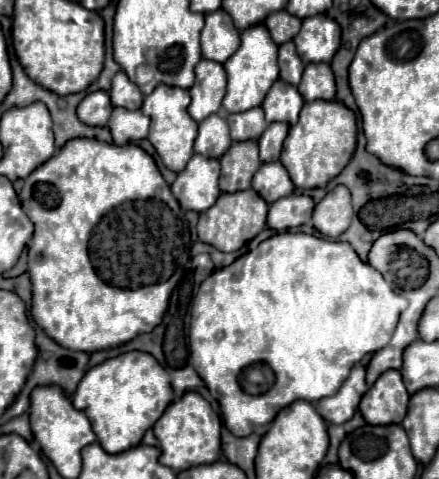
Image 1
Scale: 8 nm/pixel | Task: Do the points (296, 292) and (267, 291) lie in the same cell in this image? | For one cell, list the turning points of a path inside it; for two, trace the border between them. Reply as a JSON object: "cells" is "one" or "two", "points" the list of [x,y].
{"cells":"one","points":[[299,309],[267,288]]}

